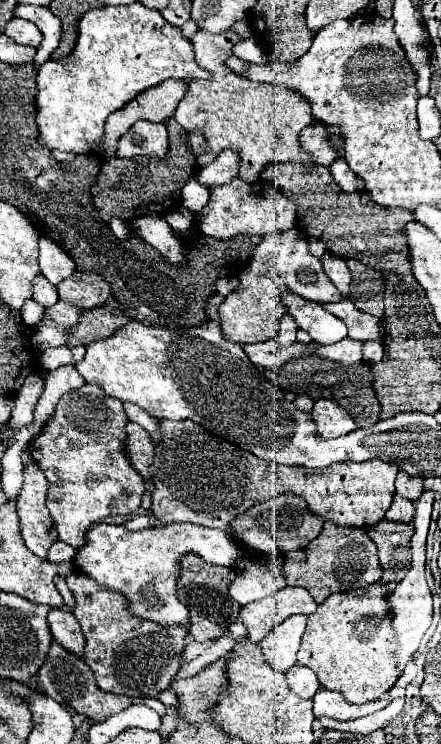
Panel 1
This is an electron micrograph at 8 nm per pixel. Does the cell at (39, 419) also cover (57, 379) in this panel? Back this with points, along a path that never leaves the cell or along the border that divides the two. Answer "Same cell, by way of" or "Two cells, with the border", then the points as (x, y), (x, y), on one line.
Same cell, by way of (47, 399)

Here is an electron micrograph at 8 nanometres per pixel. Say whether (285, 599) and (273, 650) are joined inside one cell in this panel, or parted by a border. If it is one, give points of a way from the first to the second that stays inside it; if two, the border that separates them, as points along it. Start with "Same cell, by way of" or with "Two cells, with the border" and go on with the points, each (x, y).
Two cells, with the border (259, 645), (286, 618), (294, 616), (294, 614), (308, 615)

